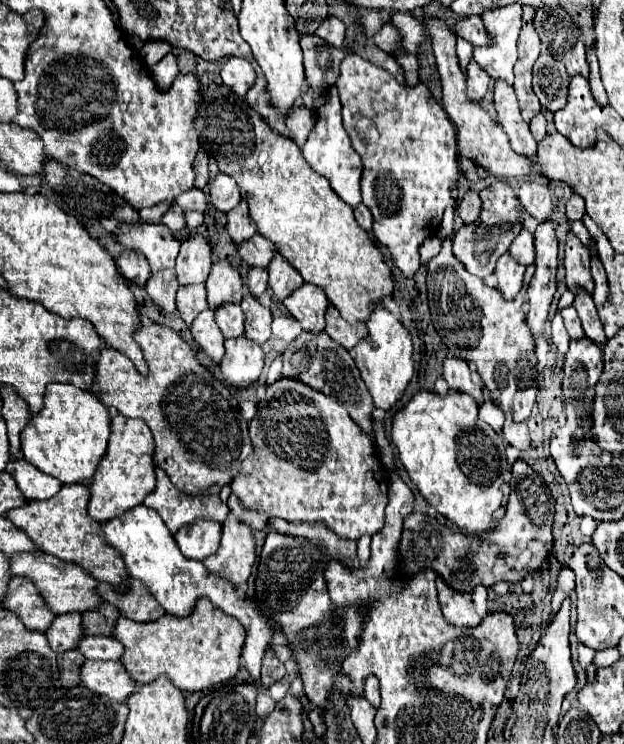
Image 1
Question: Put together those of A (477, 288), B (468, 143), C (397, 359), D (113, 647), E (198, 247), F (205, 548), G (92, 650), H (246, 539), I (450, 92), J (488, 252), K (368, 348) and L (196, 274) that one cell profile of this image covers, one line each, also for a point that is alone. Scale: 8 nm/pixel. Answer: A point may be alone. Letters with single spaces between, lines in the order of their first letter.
A
B I
C K
D G
E L
F
H
J

